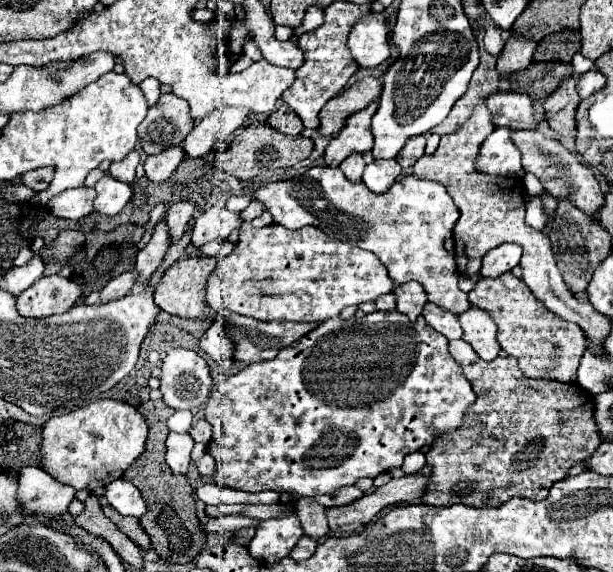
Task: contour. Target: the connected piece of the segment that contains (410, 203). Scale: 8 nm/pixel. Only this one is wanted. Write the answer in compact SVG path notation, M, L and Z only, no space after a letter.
M313 166L303 176L265 184L255 192L255 198L273 214L275 224L289 230L317 226L337 240L373 252L389 270L391 280L399 284L417 280L425 288L429 302L443 310L457 316L471 306L467 294L457 288L459 272L455 258L443 246L445 238L451 236L459 210L439 182L405 176L397 180L389 192L375 194L369 192L363 182L353 184L345 180L339 168Z

